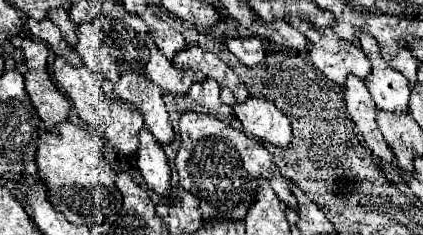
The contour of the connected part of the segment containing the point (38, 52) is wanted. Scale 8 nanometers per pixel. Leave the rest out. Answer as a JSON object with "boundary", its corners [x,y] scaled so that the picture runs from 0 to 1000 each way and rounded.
{"boundary":[[[52,162],[52,230],[57,230],[57,349],[61,391],[85,451],[90,494],[123,562],[137,519],[161,502],[165,434],[137,391],[113,315],[113,204],[99,179],[80,179],[71,162]]]}

